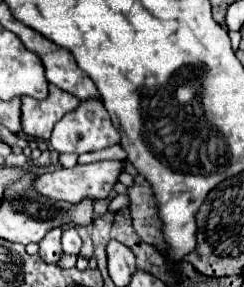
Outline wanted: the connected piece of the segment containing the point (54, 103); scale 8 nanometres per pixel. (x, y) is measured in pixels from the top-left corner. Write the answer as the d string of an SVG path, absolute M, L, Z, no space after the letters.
M49 83L49 95L45 101L37 101L31 97L21 97L21 123L23 133L33 135L37 139L49 141L53 125L71 109L79 105L79 99L55 85Z

